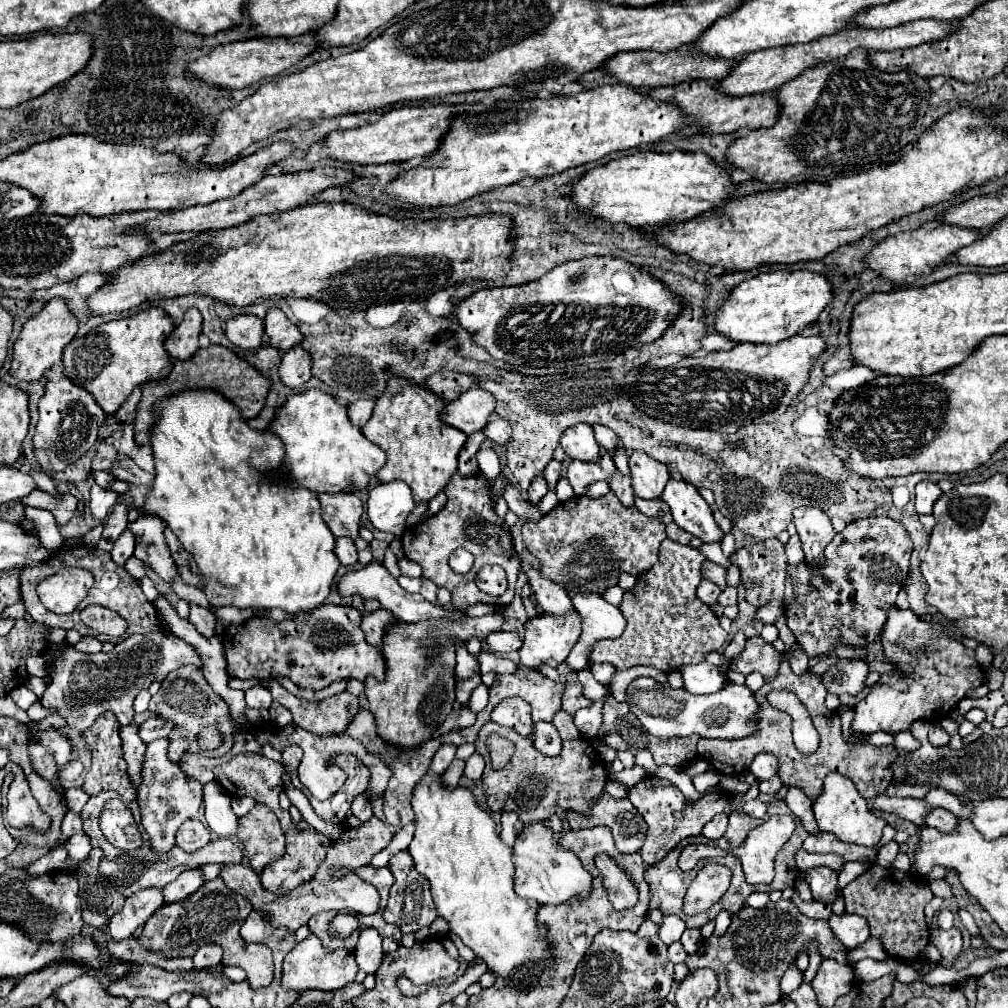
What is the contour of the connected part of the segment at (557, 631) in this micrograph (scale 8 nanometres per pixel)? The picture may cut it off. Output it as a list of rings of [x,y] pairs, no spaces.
[[[574,611],[566,617],[554,617],[554,615],[536,615],[534,619],[530,619],[526,625],[524,625],[524,645],[520,647],[520,665],[522,667],[528,667],[528,669],[540,669],[542,665],[548,665],[548,667],[558,667],[570,653],[570,649],[574,647],[574,643],[578,641],[580,637],[580,627],[582,619],[580,615]]]

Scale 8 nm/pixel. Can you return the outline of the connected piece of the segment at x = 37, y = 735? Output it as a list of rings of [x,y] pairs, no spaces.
[[[28,723],[24,727],[26,727],[26,733],[28,733],[28,739],[32,743],[40,743],[44,749],[48,749],[54,755],[58,767],[62,767],[70,761],[72,743],[62,729],[58,729],[58,727],[40,729],[38,725],[28,725]]]

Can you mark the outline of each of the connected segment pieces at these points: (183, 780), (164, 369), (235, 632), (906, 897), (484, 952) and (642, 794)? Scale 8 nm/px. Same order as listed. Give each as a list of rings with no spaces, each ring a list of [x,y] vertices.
[[[156,739],[148,745],[144,755],[144,777],[138,789],[138,805],[142,809],[142,825],[150,837],[150,847],[156,857],[170,853],[176,845],[176,831],[188,819],[194,817],[202,805],[202,785],[200,781],[188,779],[188,775],[176,767],[168,757],[168,739]]]
[[[160,307],[146,309],[138,315],[124,317],[118,321],[108,321],[80,339],[72,339],[64,349],[64,375],[78,387],[86,387],[102,407],[106,415],[114,415],[118,407],[128,399],[134,387],[164,379],[172,371],[172,359],[164,351],[164,339],[174,329],[170,315]]]
[[[320,605],[314,609],[308,617],[306,615],[294,615],[284,621],[270,621],[270,619],[260,619],[252,617],[240,625],[230,625],[224,635],[224,651],[226,651],[226,661],[228,661],[228,675],[238,677],[238,679],[280,679],[288,677],[292,679],[298,687],[302,689],[322,689],[328,687],[334,681],[350,681],[358,679],[364,681],[366,677],[376,677],[384,679],[386,677],[386,663],[382,657],[382,651],[376,645],[366,643],[364,633],[360,629],[360,611],[354,607],[344,607],[344,605]]]
[[[870,863],[862,875],[842,889],[842,897],[846,901],[846,913],[864,915],[870,925],[870,935],[882,941],[890,958],[896,959],[897,956],[905,962],[911,962],[930,943],[930,929],[924,917],[924,907],[934,895],[924,881],[902,875],[896,879],[894,867],[880,867],[878,863]]]
[[[424,775],[414,787],[412,809],[416,813],[416,833],[408,851],[414,857],[418,873],[430,881],[436,911],[450,925],[450,933],[458,935],[496,977],[508,977],[510,971],[516,971],[522,965],[552,961],[554,951],[546,941],[546,925],[538,925],[536,919],[540,905],[534,903],[534,899],[516,895],[512,849],[500,841],[494,819],[476,805],[474,795],[462,787],[446,791],[440,785],[440,775]]]
[[[652,775],[652,777],[646,777],[644,781],[640,781],[638,785],[634,785],[628,791],[628,799],[634,803],[634,807],[638,809],[638,813],[644,817],[644,821],[648,825],[640,855],[646,865],[654,865],[654,863],[662,861],[666,857],[666,853],[670,849],[674,849],[682,839],[700,835],[704,825],[712,819],[712,815],[722,813],[724,805],[728,803],[728,793],[706,793],[700,801],[686,803],[686,797],[682,795],[682,791],[676,785]]]

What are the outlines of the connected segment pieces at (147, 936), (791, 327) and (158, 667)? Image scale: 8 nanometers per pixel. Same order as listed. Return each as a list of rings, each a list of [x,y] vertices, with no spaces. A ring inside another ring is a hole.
[[[214,879],[204,883],[196,893],[178,901],[162,905],[142,927],[142,933],[136,937],[140,945],[148,951],[156,951],[166,955],[168,959],[174,957],[192,957],[194,949],[202,943],[218,943],[224,949],[224,963],[242,967],[248,975],[248,983],[252,987],[266,987],[272,981],[272,951],[260,943],[248,943],[240,937],[240,927],[246,915],[252,911],[252,903],[234,893],[224,885],[222,879]]]
[[[770,271],[770,273],[762,273],[758,277],[746,279],[740,285],[736,285],[732,289],[732,293],[726,295],[724,303],[716,309],[716,333],[724,335],[726,339],[734,341],[734,343],[770,343],[776,345],[782,339],[788,339],[792,335],[796,335],[800,329],[804,329],[806,325],[812,325],[820,311],[830,303],[832,289],[830,283],[826,281],[826,277],[818,275],[818,273],[810,273],[810,271]]]
[[[166,629],[148,635],[130,635],[114,645],[110,653],[80,653],[72,645],[60,651],[60,657],[50,665],[50,683],[40,699],[44,707],[58,709],[68,725],[76,731],[86,731],[100,713],[112,711],[120,725],[130,725],[134,717],[132,701],[138,691],[148,689],[154,681],[164,677],[182,665],[202,665],[198,653],[184,641],[176,639]]]

